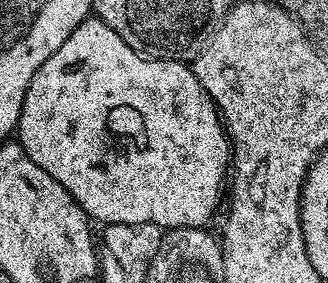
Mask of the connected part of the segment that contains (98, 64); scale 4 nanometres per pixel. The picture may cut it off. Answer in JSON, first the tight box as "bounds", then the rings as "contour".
{"bounds":[17,17,233,229],"contour":[[[89,17],[73,33],[69,33],[69,41],[37,69],[33,81],[29,81],[29,89],[25,93],[25,101],[21,109],[19,126],[17,128],[17,141],[33,157],[53,181],[65,185],[65,189],[73,197],[77,205],[96,224],[106,225],[109,223],[152,223],[164,229],[177,227],[202,228],[211,219],[211,214],[216,214],[221,200],[219,190],[224,190],[225,180],[229,175],[229,164],[233,159],[231,144],[228,140],[223,120],[219,114],[215,102],[207,95],[207,90],[197,81],[194,70],[186,62],[178,59],[153,59],[134,51],[124,39],[109,25],[105,25],[100,19]]]}

